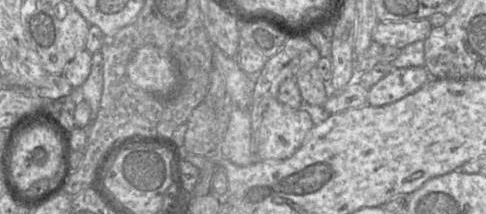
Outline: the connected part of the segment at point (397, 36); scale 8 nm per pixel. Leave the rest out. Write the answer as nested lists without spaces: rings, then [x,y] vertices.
[[[428,18],[407,22],[379,22],[372,32],[372,39],[383,46],[399,49],[416,41],[424,41],[432,30]]]

